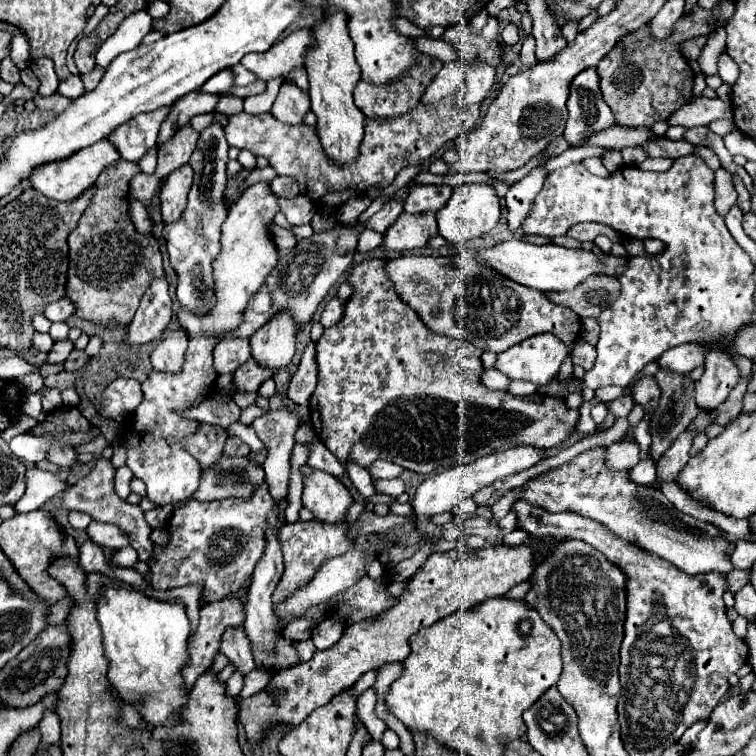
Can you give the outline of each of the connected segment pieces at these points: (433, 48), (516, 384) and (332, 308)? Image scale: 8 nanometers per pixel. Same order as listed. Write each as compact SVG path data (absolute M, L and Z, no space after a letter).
M416 39L416 45L422 53L440 59L444 65L456 59L456 51L450 43L446 43L444 39Z
M510 381L510 385L506 387L506 391L510 395L532 395L536 393L536 385L530 385L528 381Z
M338 297L330 299L328 305L326 305L324 311L322 311L320 323L322 323L324 327L336 325L336 323L342 319L342 315L344 315L344 307L346 307L346 301L344 301L344 299L338 299Z

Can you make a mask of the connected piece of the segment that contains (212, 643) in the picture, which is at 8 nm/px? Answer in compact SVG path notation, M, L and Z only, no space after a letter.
M238 597L204 603L200 607L198 631L188 641L188 649L192 649L192 665L184 669L184 681L188 681L188 689L192 689L194 681L212 665L224 631L242 627L244 619L244 603Z

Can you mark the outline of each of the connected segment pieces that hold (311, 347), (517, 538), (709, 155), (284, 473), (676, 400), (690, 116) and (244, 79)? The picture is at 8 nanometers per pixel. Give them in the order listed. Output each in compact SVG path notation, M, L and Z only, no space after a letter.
M310 341L302 355L302 361L298 365L298 371L290 379L290 389L288 395L294 399L298 405L308 405L310 395L318 383L318 369L316 369L316 349L315 342Z
M515 529L511 533L506 534L503 537L503 544L508 546L517 546L524 542L524 539L527 539L531 535L522 531L520 529Z
M698 147L698 153L696 155L700 155L704 161L706 161L706 165L712 169L712 171L716 171L716 169L720 169L720 161L718 161L718 157L708 149L708 147Z
M282 407L282 409L276 409L276 411L268 411L260 417L254 419L252 427L256 431L256 435L262 439L262 443L266 445L266 459L262 463L264 471L266 471L266 483L268 483L268 489L272 493L272 499L274 501L286 501L288 499L288 483L290 483L290 455L292 455L292 449L296 445L296 439L294 439L294 433L296 429L300 427L300 415L290 409L290 407Z
M658 371L654 375L662 395L660 395L660 405L658 409L654 411L652 415L652 421L650 421L650 435L652 435L652 443L650 443L650 457L654 461L660 459L660 455L674 443L674 439L688 427L688 423L698 415L700 409L696 409L696 403L692 401L692 385L694 381L692 379L686 379L682 373L664 373L664 371Z
M694 97L688 105L684 105L684 109L678 109L668 119L668 123L696 127L696 125L708 125L716 119L732 119L732 103L720 99Z
M234 65L230 71L234 73L234 85L248 85L248 83L256 81L256 77L252 77L242 65Z

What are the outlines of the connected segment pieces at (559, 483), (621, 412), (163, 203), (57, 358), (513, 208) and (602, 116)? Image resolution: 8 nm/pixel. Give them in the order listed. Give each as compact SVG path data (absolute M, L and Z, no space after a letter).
M594 447L578 455L574 461L552 469L538 479L532 479L526 485L522 499L536 507L548 509L550 513L574 511L584 517L596 519L618 537L668 559L672 565L688 575L708 571L734 571L730 555L726 553L734 549L734 543L718 537L720 529L676 511L676 507L662 495L660 489L634 485L628 479L628 473L612 473L610 469L606 469L604 447Z
M626 395L626 397L618 397L618 399L610 401L610 403L608 403L608 409L610 409L616 417L626 417L626 415L632 411L632 403L634 403L632 395Z
M184 165L176 169L162 185L160 189L160 213L164 223L172 223L180 219L180 213L184 211L188 191L192 187L192 167Z
M58 341L54 343L54 347L48 351L48 357L46 357L46 365L58 365L58 363L64 363L68 359L72 351L72 343L70 341Z
M538 165L534 167L524 179L516 181L508 193L506 193L506 209L508 209L508 215L506 215L506 223L508 223L508 229L516 231L520 229L520 225L524 223L524 219L528 217L530 209L532 209L532 203L536 199L536 195L540 193L544 181L546 181L546 165Z
M584 69L578 73L570 85L568 97L568 121L564 129L564 139L570 147L580 147L588 137L616 125L614 113L602 99L598 87L596 69Z

